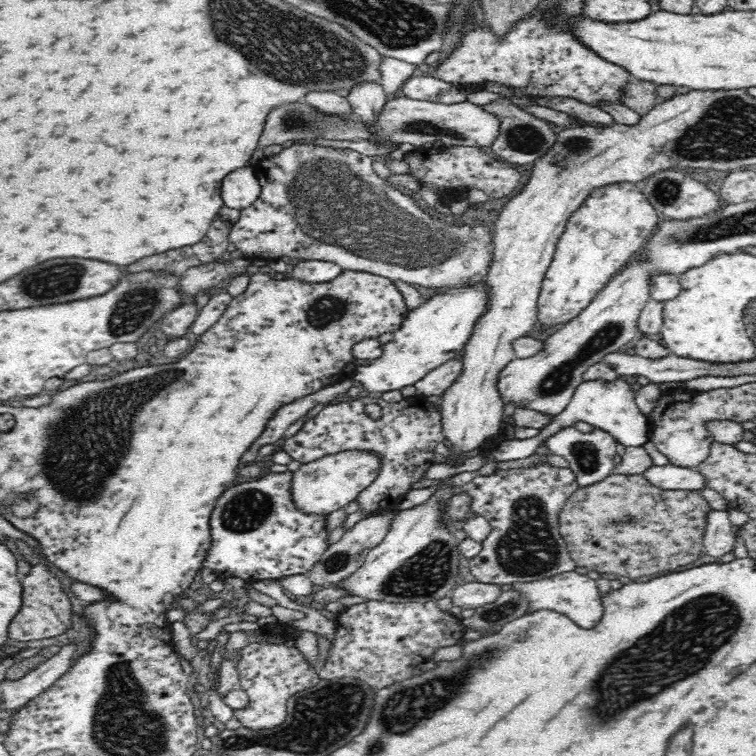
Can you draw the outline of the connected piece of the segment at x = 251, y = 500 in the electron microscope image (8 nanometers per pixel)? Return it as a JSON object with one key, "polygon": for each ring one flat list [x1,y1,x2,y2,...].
{"polygon":[[266,471,254,481,228,487,216,501,210,519,211,547,203,566,219,576,234,576,248,581,280,580,295,574,306,575,328,548,326,538,329,532,324,527,327,515,306,513,297,507,293,499,293,472]]}

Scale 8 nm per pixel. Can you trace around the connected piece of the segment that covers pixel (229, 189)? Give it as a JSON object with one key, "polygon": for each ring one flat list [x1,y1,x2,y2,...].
{"polygon":[[254,166,238,168,224,176,222,180,222,200,224,206,242,210,259,198,261,187]]}

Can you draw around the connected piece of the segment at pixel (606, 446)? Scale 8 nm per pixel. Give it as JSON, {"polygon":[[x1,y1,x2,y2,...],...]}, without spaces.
{"polygon":[[570,426,560,429,544,441,545,446,554,455,561,456,569,462,569,468,576,475,576,483,579,487,589,487,610,476,615,469,614,456,618,442,610,433,593,427,589,433,584,433]]}

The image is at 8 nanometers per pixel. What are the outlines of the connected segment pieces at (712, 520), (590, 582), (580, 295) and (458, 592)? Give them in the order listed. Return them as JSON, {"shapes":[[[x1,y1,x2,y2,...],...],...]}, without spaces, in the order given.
{"shapes":[[[712,509,707,516,705,535,703,536,703,550,710,556,724,556,734,550,736,546,735,527,728,519,727,510]],[[575,571,534,582,515,582,510,591,516,591,520,597,528,600,527,614,542,611,558,612,568,616,570,620,574,620,574,624,578,624,580,628,586,628,586,630,594,628,604,614,603,593,598,589,596,580]],[[616,183,598,189,568,219,565,231,558,239,552,263,542,280,536,302,536,320,544,328,556,328,573,321,598,296,598,293,620,272,634,254,644,247,660,221,660,215,643,196,641,184]],[[474,581,456,586,451,591,450,597,454,603,453,606,467,610,491,604,491,602,498,600,501,593,500,585]]]}

